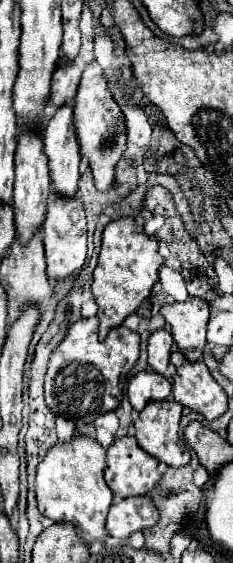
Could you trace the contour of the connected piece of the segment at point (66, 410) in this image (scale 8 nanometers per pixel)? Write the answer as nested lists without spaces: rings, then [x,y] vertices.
[[[98,319],[76,321],[64,341],[54,349],[44,383],[46,405],[74,423],[94,423],[96,417],[114,411],[122,401],[122,383],[138,359],[140,337],[124,325],[114,327],[104,341],[98,339]]]

